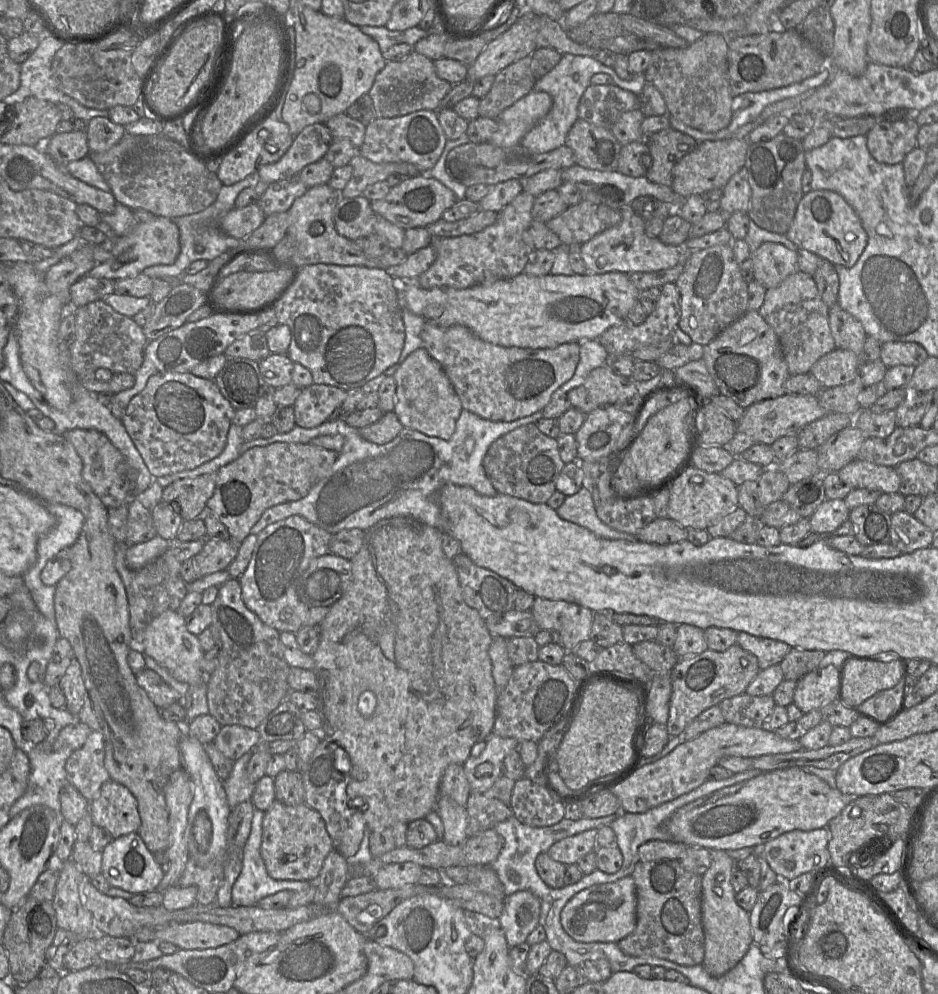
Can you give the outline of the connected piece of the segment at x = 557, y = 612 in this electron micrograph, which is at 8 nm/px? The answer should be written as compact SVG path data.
M535 597L531 613L540 630L557 631L561 645L573 652L579 643L589 640L595 612L571 602Z

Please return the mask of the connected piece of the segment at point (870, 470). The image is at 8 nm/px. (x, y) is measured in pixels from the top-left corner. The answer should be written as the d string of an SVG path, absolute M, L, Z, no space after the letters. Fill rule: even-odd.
M855 459L837 472L841 481L851 489L871 489L892 494L899 491L900 477L895 467L880 466Z

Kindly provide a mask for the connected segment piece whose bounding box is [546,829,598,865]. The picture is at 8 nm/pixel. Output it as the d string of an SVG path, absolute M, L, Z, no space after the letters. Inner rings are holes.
M590 829L561 839L555 842L546 853L553 860L565 865L577 864L583 856L596 849L597 831Z

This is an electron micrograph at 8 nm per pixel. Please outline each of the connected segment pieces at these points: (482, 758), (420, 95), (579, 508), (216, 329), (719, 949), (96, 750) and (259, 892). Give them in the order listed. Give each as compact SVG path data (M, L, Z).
M491 733L484 741L485 748L478 756L470 756L463 764L470 790L487 791L503 775L503 761L508 753L517 750L519 742L514 738Z
M413 50L403 60L386 62L376 75L368 95L377 118L392 118L419 110L438 111L440 102L452 86L437 75L433 60Z
M585 487L572 496L566 496L556 513L561 519L582 526L601 538L637 542L634 535L612 529L598 518L592 493Z
M211 315L196 322L186 322L148 341L145 346L145 357L148 358L159 372L189 373L198 364L224 354L225 349L242 335L260 327L260 317Z
M710 850L711 865L702 878L702 924L705 934L705 956L702 965L713 977L720 977L735 967L746 955L752 940L749 913L736 902L731 874L736 861L723 850Z
M91 731L83 746L72 752L65 764L66 781L89 802L99 794L103 783L110 780L104 767L104 737Z
M255 808L251 832L245 846L243 847L241 873L232 887L232 906L254 906L264 897L275 894L279 891L289 890L292 892L298 892L307 889L311 885L309 881L276 880L268 875L261 855L262 822L264 815L264 811Z

